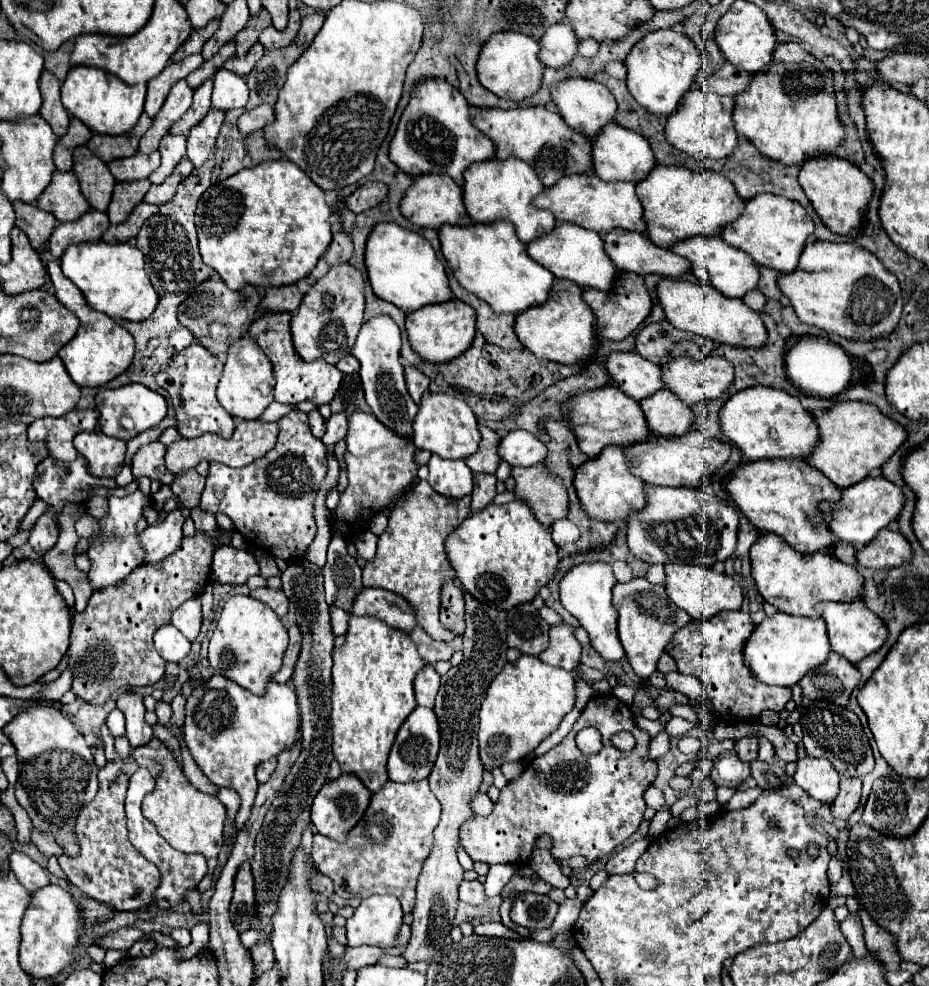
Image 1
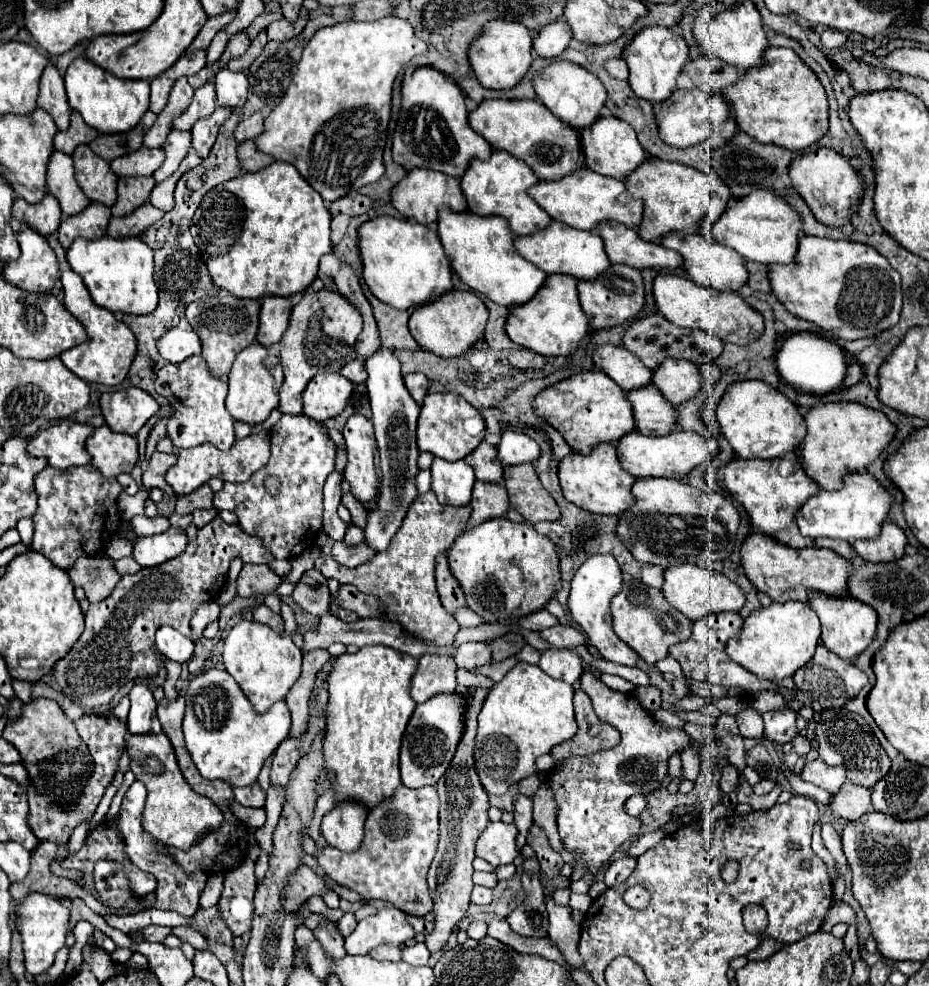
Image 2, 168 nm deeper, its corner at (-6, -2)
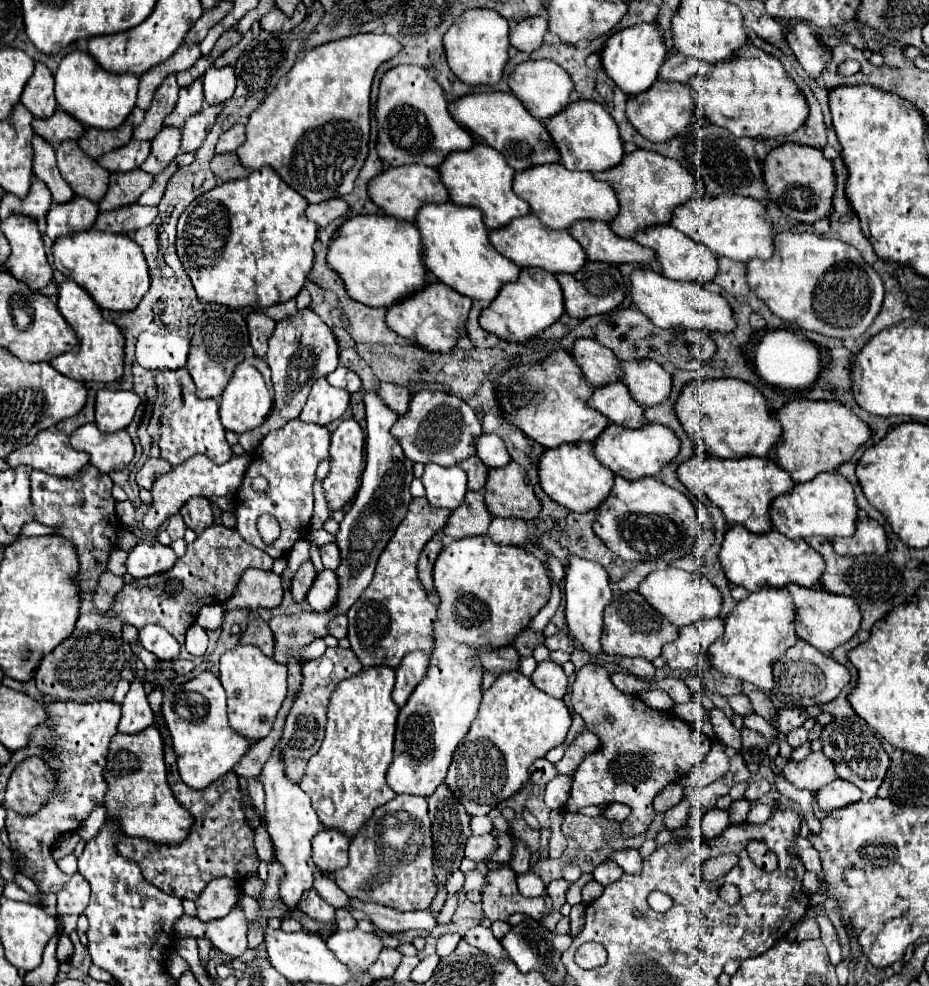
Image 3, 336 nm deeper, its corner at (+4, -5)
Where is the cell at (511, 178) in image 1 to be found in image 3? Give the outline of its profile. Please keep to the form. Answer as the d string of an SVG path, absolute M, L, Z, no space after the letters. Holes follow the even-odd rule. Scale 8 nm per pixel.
M476 143L468 151L454 151L438 167L438 173L440 173L442 183L448 187L452 203L478 207L482 211L482 217L484 217L484 223L488 229L504 227L512 219L530 213L528 203L512 191L512 179L514 179L516 171L512 167L508 167L504 157L488 145Z

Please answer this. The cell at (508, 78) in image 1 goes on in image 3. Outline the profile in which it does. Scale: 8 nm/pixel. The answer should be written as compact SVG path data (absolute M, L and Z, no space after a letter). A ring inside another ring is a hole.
M468 9L444 33L444 51L454 75L468 85L496 85L510 49L510 23L492 9Z

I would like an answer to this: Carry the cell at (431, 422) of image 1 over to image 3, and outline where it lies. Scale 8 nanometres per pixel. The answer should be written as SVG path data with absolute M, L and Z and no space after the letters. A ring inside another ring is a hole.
M420 391L412 397L410 407L392 427L392 437L398 439L404 455L414 463L438 463L444 467L476 453L474 439L482 435L482 425L466 401L444 391Z

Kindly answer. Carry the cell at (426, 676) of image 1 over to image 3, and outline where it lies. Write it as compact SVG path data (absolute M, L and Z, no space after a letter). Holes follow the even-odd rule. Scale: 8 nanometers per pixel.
M422 651L408 653L402 659L400 667L396 669L396 685L394 685L394 691L392 691L392 701L398 707L404 707L404 703L408 701L412 689L426 675L428 659L430 659L430 653L422 653Z

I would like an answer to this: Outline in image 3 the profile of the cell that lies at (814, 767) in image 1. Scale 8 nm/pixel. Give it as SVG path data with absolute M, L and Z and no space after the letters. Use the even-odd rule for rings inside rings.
M822 751L810 753L804 761L786 761L784 775L792 785L808 791L818 791L836 779L834 765Z

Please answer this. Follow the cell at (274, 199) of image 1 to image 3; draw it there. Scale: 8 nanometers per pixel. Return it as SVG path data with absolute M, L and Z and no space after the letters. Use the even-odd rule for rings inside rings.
M270 167L256 169L244 179L220 183L212 191L194 199L178 219L176 251L198 299L202 303L220 303L230 309L266 309L274 303L294 299L312 269L312 245L318 231L316 223L308 221L304 215L306 207L308 201L288 187Z

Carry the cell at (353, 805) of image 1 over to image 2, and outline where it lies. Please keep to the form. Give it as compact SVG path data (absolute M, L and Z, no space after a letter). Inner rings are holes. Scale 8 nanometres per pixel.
M358 800L338 802L322 818L322 836L330 846L340 848L342 852L354 852L362 844L366 816L368 808Z

